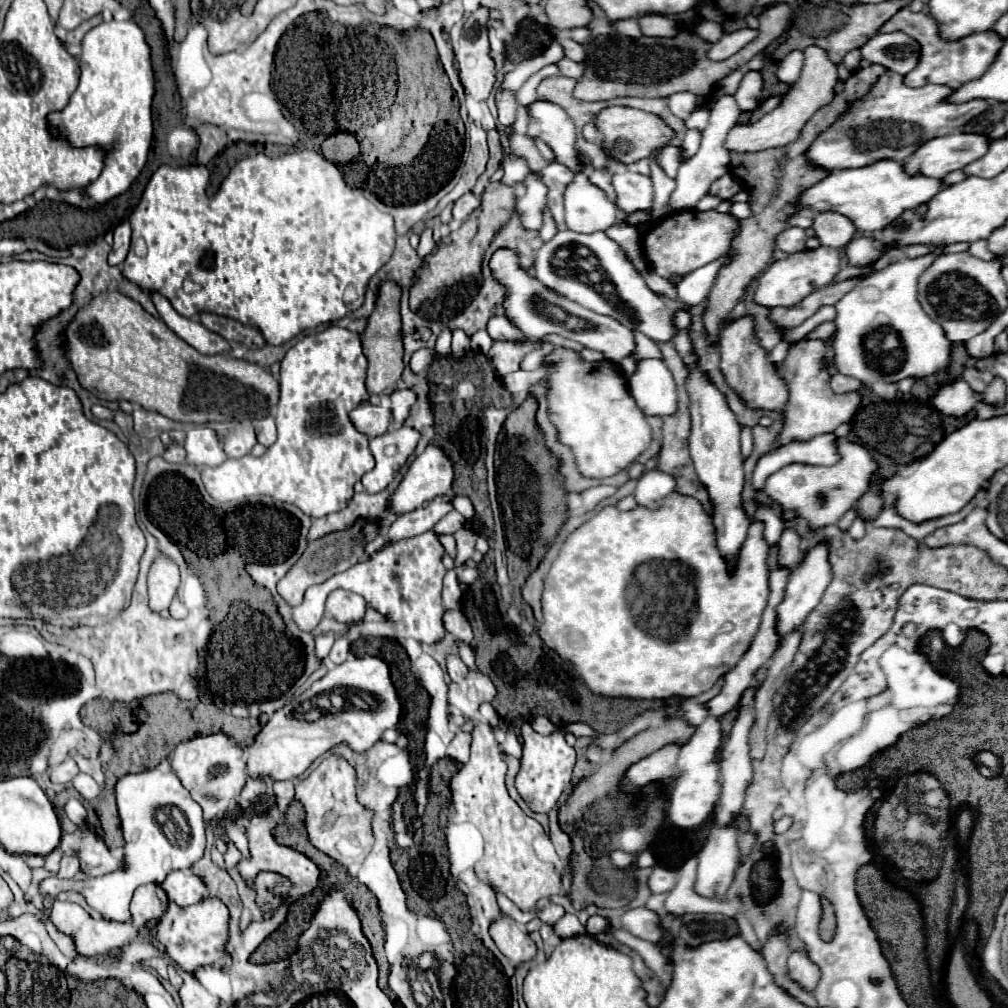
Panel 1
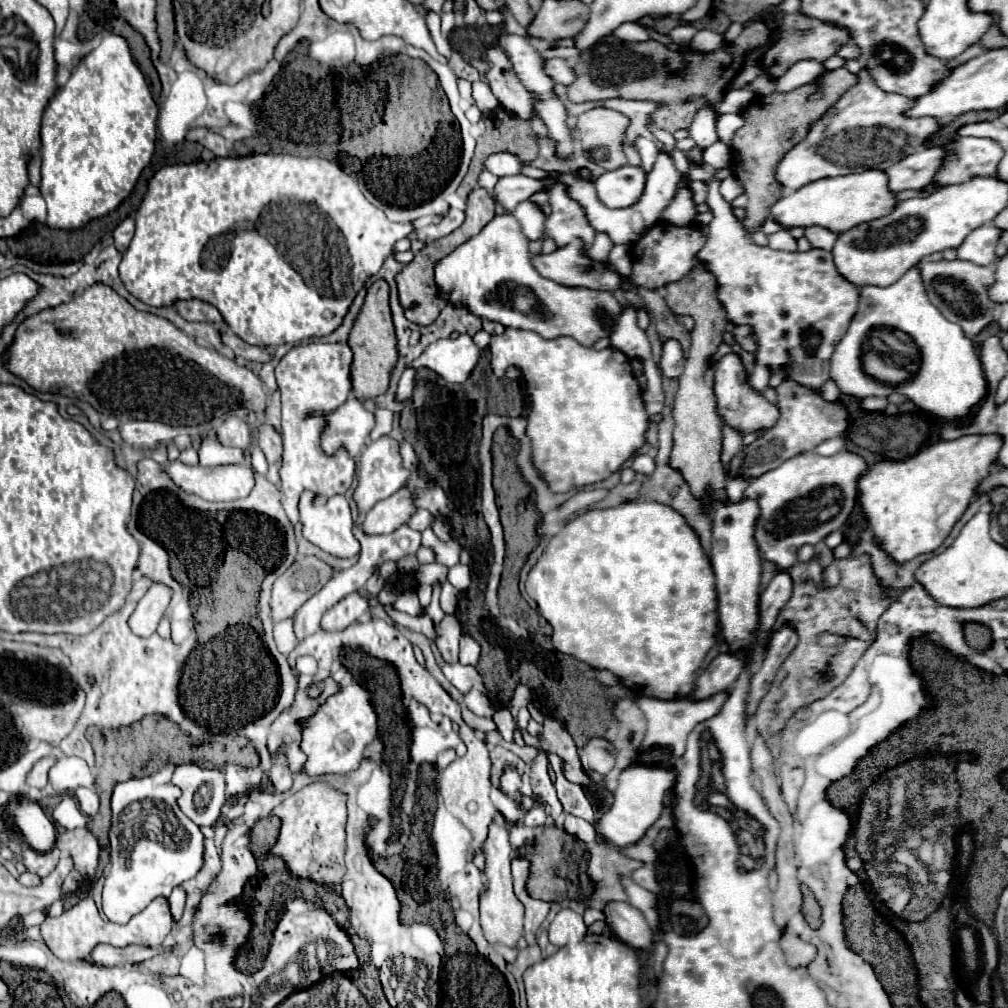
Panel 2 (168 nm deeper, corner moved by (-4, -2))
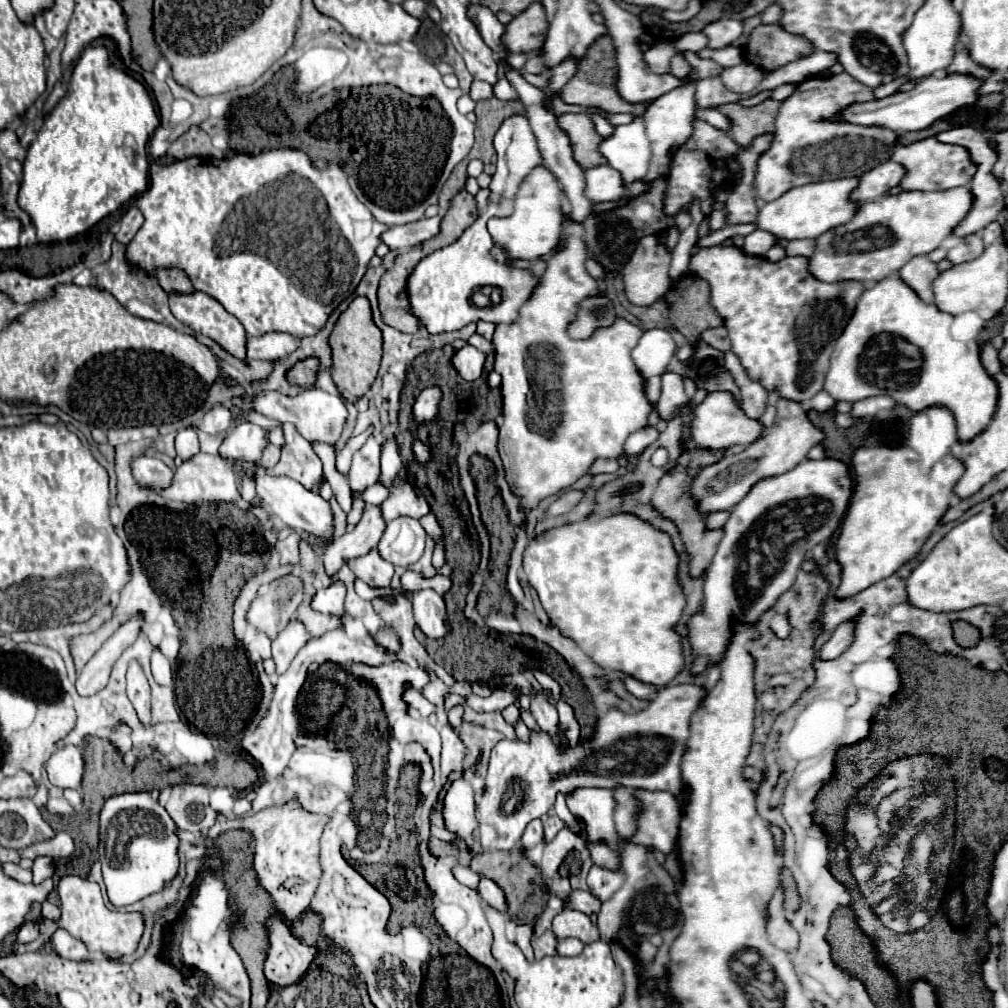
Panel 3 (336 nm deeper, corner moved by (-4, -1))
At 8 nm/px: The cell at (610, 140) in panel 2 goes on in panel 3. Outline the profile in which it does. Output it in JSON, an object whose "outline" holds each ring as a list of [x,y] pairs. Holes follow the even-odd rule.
{"outline":[[[563,113],[557,117],[557,125],[567,133],[573,149],[573,159],[583,169],[605,163],[605,159],[597,155],[597,143],[601,141],[601,137],[597,135],[591,119],[585,113]]]}

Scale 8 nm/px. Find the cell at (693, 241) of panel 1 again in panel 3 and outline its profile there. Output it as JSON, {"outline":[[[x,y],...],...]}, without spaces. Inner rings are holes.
{"outline":[[[657,237],[641,239],[637,251],[621,271],[629,303],[651,305],[661,299],[671,287],[671,279],[667,275],[669,263],[671,253],[667,253],[665,245],[657,245]]]}

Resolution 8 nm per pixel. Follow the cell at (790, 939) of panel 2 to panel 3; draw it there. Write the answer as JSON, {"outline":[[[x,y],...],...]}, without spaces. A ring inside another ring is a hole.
{"outline":[[[779,887],[767,905],[767,935],[775,947],[793,951],[799,945],[799,935],[789,925],[781,911],[785,909],[783,909],[783,889]]]}

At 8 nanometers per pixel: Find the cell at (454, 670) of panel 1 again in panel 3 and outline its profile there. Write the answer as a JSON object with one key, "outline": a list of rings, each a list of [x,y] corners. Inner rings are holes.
{"outline":[[[421,589],[411,597],[415,623],[427,637],[439,639],[449,633],[447,609],[443,597],[433,589]]]}

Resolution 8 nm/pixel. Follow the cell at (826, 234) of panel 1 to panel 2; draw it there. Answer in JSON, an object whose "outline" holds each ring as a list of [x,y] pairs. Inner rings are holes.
{"outline":[[[813,226],[813,228],[807,228],[807,230],[805,230],[805,236],[807,236],[809,242],[813,244],[813,248],[831,250],[839,234],[831,232],[829,228],[823,228],[823,226]]]}

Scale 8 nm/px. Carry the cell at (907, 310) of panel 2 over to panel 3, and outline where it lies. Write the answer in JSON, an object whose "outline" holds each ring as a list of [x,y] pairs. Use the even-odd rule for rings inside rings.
{"outline":[[[897,275],[879,281],[875,287],[867,289],[861,295],[849,327],[845,327],[841,339],[837,339],[837,347],[831,353],[831,365],[827,371],[827,385],[823,385],[823,389],[835,401],[849,403],[875,395],[889,395],[911,411],[943,405],[949,407],[949,411],[953,411],[955,415],[959,439],[973,439],[989,425],[993,411],[997,409],[997,385],[981,367],[977,341],[955,341],[951,337],[951,323],[951,315],[945,315],[943,311],[937,311],[937,307],[923,303],[915,291],[909,291],[909,287],[905,287],[905,283],[897,279]],[[887,379],[893,379],[899,387],[889,389],[885,383]]]}

